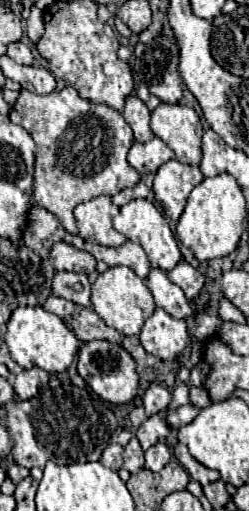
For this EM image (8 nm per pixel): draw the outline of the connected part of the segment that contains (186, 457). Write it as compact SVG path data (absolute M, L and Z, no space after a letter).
M177 443L177 445L175 445L175 457L177 457L177 461L187 469L187 473L191 475L191 479L199 481L201 485L207 485L207 483L219 479L219 473L217 473L217 471L207 469L205 465L201 465L197 459L193 459L193 457L189 455L187 445Z

